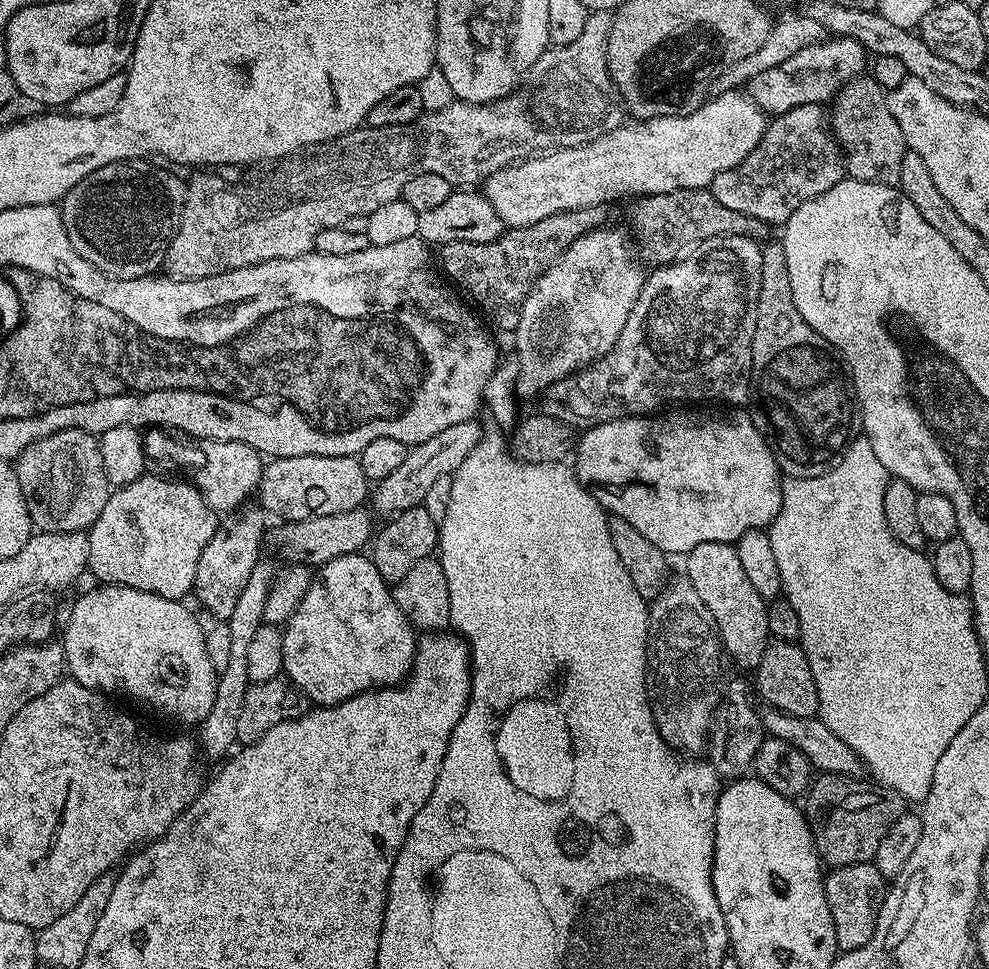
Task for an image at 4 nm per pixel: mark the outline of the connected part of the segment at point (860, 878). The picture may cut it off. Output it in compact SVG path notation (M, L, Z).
M872 862L834 868L825 875L824 893L834 922L836 947L840 952L858 950L858 946L866 946L866 942L870 942L885 891L886 878Z

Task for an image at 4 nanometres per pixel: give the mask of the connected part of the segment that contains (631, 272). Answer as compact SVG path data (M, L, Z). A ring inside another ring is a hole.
M597 226L590 232L583 232L536 279L527 298L520 304L520 317L514 333L514 357L518 362L516 395L521 401L526 402L531 396L539 397L554 382L575 376L581 368L588 367L607 354L614 342L618 342L618 334L622 334L626 318L630 318L630 310L642 290L646 272L645 269L640 269L640 264L636 261L637 253L630 240L628 245L627 238L618 229L604 227Z

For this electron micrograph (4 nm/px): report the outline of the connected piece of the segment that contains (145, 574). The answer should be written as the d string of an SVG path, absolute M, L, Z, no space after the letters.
M145 474L139 476L134 482L121 484L109 495L106 506L102 506L102 514L92 523L91 528L87 529L88 538L88 572L97 576L100 584L121 584L134 590L146 590L150 594L158 594L162 598L183 601L184 595L191 593L196 587L196 575L198 574L198 558L202 558L202 550L206 550L206 542L214 538L216 525L218 523L218 513L202 498L202 494L196 489L195 483L188 482L180 478L169 478L167 476L157 476L155 474Z

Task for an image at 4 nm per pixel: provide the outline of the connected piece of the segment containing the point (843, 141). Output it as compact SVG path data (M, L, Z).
M871 74L854 77L836 93L830 104L830 127L836 143L840 145L840 150L844 153L846 172L851 179L863 180L866 184L899 185L902 158L906 151L902 126L898 126L898 122L894 122L894 114L890 114L886 89Z

